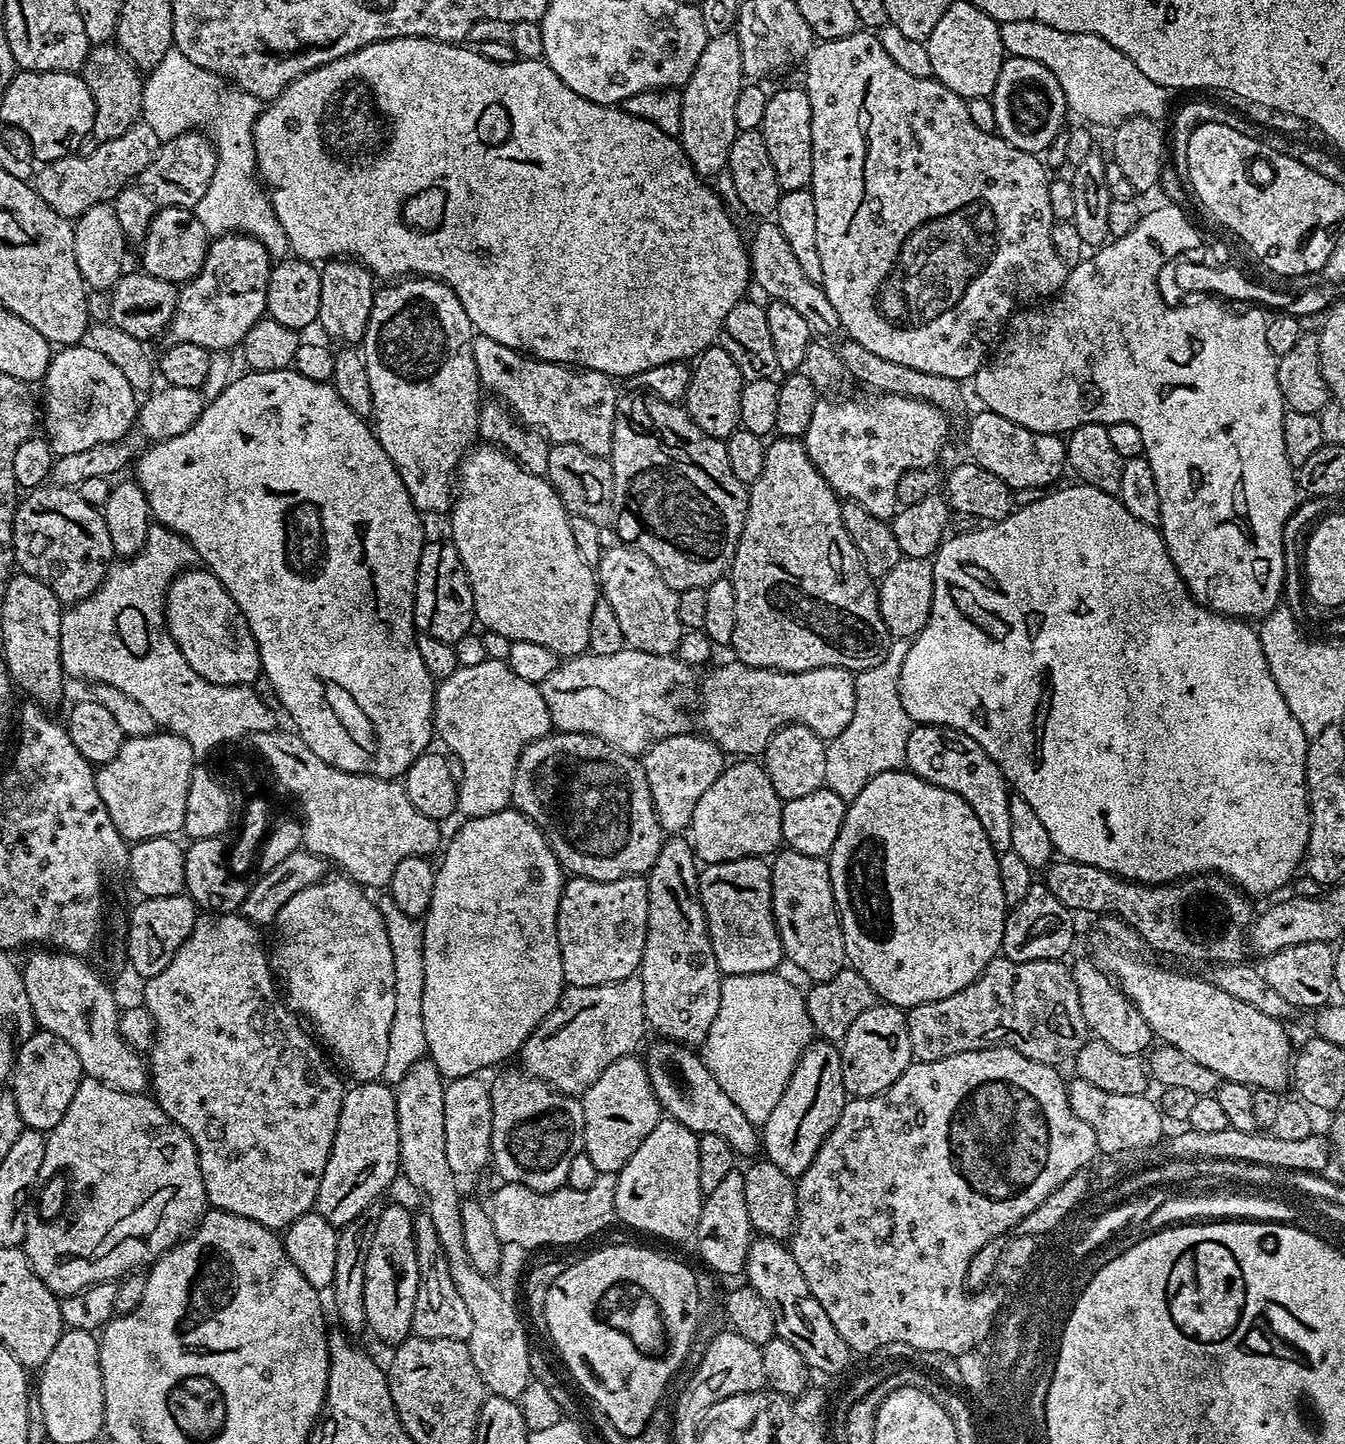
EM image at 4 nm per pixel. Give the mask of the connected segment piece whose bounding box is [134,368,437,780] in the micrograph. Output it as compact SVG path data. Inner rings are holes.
M283 368L273 372L248 370L245 373L245 376L238 377L233 384L226 385L213 400L211 397L205 403L202 414L196 419L194 426L190 426L190 430L186 430L169 440L157 440L149 443L148 447L139 453L138 459L135 461L134 469L136 468L136 473L134 473L134 479L146 496L146 502L152 511L153 521L157 525L169 528L171 532L177 532L183 540L190 542L190 546L196 551L199 563L207 571L216 575L218 582L222 582L222 586L230 594L230 598L234 598L238 610L242 610L242 614L254 634L254 642L260 651L260 666L263 679L265 681L268 679L269 686L276 691L276 696L280 699L281 706L288 711L289 718L296 723L294 725L295 731L306 742L306 746L310 746L310 750L314 750L314 754L318 754L318 758L322 758L322 762L326 762L343 772L357 772L363 776L380 776L383 780L403 777L411 764L424 752L429 751L431 744L428 743L434 740L432 707L436 704L437 681L433 680L430 670L426 670L426 664L422 662L422 656L418 654L418 646L416 645L418 629L412 619L412 607L416 601L416 571L420 565L420 555L426 543L424 528L420 525L422 513L414 506L414 502L410 498L410 494L406 490L398 470L394 470L394 462L390 462L390 458L386 458L386 450L382 450L373 425L367 419L361 418L349 406L346 406L346 402L338 396L331 383L314 382L310 378L302 378L302 374L298 374L292 368Z

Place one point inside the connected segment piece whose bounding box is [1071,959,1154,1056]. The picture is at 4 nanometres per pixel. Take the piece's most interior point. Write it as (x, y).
(1110, 1017)

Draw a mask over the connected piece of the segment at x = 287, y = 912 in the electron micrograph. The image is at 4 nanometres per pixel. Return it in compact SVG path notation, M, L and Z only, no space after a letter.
M325 878L319 880L314 886L306 886L306 890L298 890L298 894L294 894L294 898L290 898L286 902L286 906L282 906L282 910L276 915L274 931L276 931L276 945L270 948L270 963L275 979L282 985L283 995L286 997L286 1003L293 1012L299 1014L309 1025L310 1023L316 1027L315 1035L322 1041L323 1047L329 1053L340 1059L339 1067L349 1072L356 1082L376 1082L379 1081L383 1074L383 1067L386 1066L387 1047L390 1046L390 1030L391 1022L394 1020L394 1002L396 1001L396 979L394 978L394 970L396 962L392 953L391 942L387 938L387 930L384 925L383 918L379 914L377 905L372 900L368 901L363 896L361 885L347 879L332 880L333 878Z

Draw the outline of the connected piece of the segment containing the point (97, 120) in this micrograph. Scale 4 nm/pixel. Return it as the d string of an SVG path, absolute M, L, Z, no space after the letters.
M112 42L97 44L89 51L82 75L94 98L94 126L80 144L79 155L85 156L98 150L102 142L110 142L110 138L119 138L126 134L126 130L130 130L130 126L141 119L145 77L136 64L130 62L126 53Z

